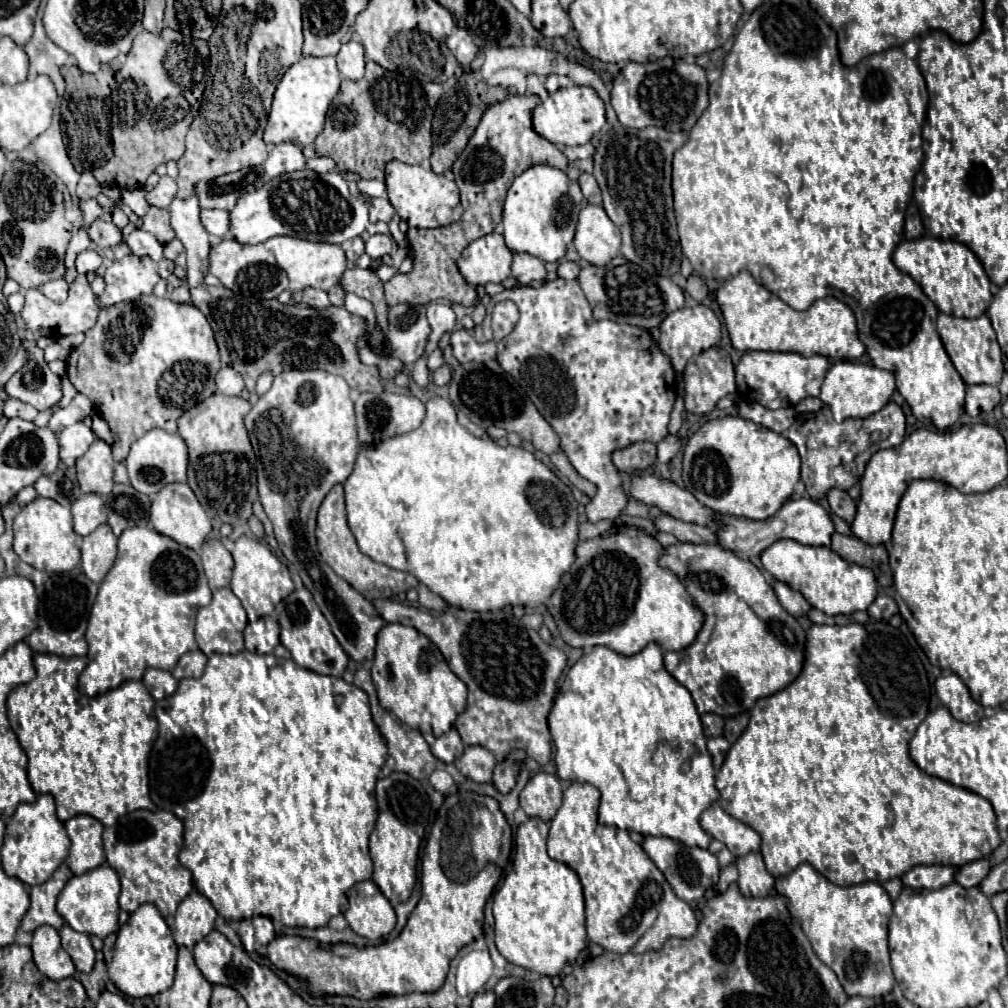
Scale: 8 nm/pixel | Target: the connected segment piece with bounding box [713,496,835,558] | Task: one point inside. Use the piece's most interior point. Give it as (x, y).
(803, 520)

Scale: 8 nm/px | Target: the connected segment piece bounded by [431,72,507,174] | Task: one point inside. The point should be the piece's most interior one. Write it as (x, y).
(459, 112)

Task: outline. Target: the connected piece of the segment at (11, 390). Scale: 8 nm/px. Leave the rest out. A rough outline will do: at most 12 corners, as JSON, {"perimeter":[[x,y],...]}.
{"perimeter":[[29,360],[5,392],[37,410],[61,400],[61,378]]}

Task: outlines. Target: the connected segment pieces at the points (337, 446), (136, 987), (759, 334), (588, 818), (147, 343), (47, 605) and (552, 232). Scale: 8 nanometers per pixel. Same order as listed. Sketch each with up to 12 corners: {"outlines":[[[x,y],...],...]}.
{"outlines":[[[281,372],[245,418],[259,500],[343,650],[373,602],[321,562],[317,510],[359,454],[349,384]],[[141,904],[107,966],[131,998],[173,986],[177,944],[159,910]],[[743,270],[715,292],[737,350],[859,358],[851,308],[797,312]],[[573,782],[547,852],[583,884],[587,936],[617,954],[691,938],[697,918]],[[119,302],[129,362],[105,308],[67,360],[115,434],[113,458],[215,394],[219,348],[193,304]],[[49,574],[33,652],[85,656],[97,584]],[[537,164],[511,184],[503,236],[511,252],[559,262],[583,194]]]}

